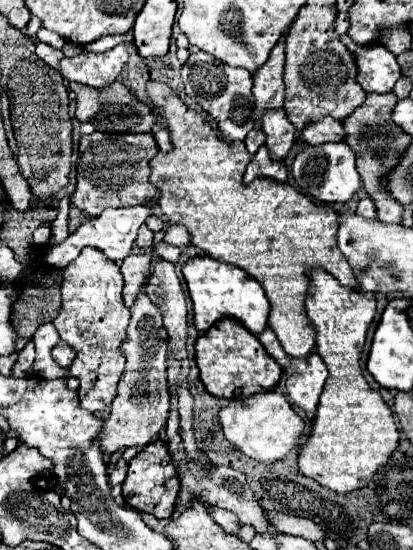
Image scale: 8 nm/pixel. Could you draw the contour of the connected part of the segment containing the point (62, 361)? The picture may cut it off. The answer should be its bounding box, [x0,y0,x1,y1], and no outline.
[53,342,75,366]

